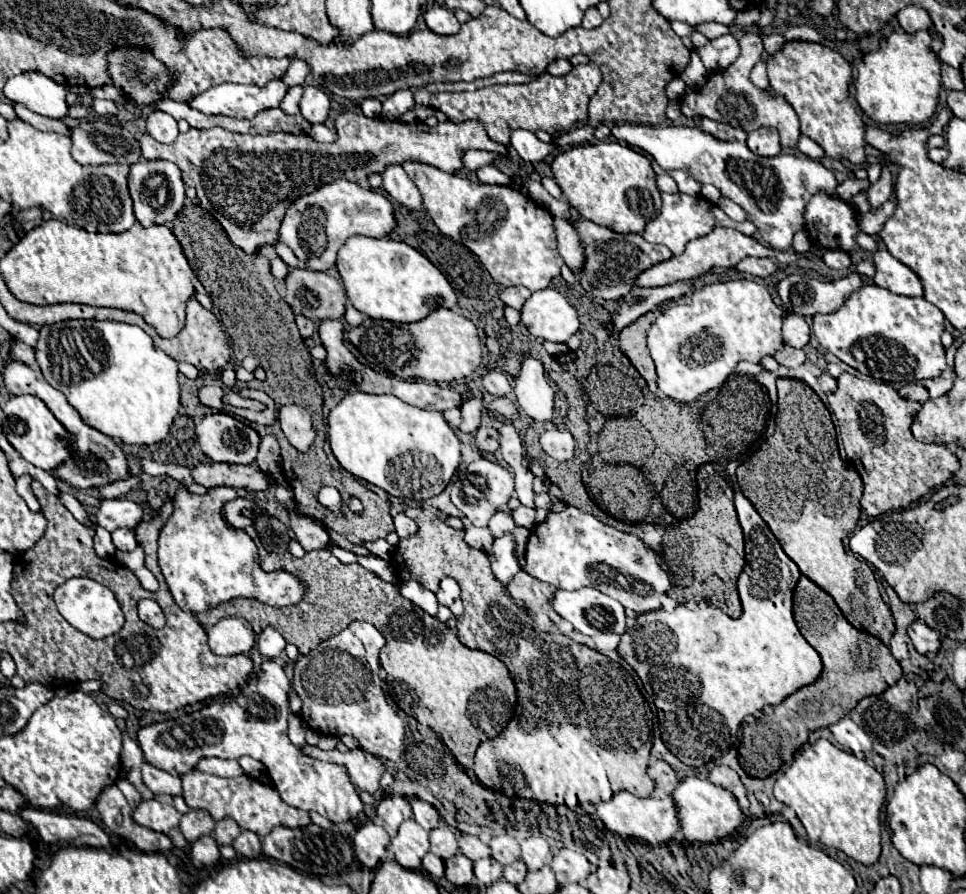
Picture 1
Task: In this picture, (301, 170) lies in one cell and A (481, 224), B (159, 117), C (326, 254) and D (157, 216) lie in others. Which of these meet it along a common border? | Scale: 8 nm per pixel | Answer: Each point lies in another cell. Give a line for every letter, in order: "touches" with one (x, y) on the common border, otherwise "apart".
A: touches (432, 166)
B: touches (162, 142)
C: touches (307, 194)
D: touches (170, 162)

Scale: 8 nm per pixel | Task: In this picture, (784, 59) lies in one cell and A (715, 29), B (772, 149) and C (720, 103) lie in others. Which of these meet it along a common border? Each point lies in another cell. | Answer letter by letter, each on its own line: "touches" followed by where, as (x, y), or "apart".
A: apart
B: apart
C: touches (791, 107)

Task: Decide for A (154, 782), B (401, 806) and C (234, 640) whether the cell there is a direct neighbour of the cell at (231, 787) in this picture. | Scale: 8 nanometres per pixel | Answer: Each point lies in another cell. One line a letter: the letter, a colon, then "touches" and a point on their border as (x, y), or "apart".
A: touches (181, 786)
B: apart
C: apart

